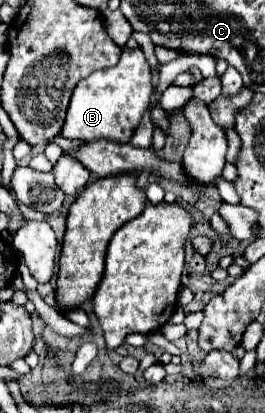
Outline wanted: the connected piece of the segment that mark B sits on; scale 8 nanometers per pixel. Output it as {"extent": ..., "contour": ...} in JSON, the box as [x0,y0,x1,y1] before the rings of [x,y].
{"extent":[61,47,151,143],"contour":[[[125,47],[121,59],[111,69],[93,71],[89,77],[77,83],[69,109],[67,119],[61,129],[61,137],[65,139],[79,139],[79,141],[93,141],[93,139],[113,139],[117,143],[127,143],[141,117],[149,105],[151,97],[151,71],[145,61],[141,49]]]}

